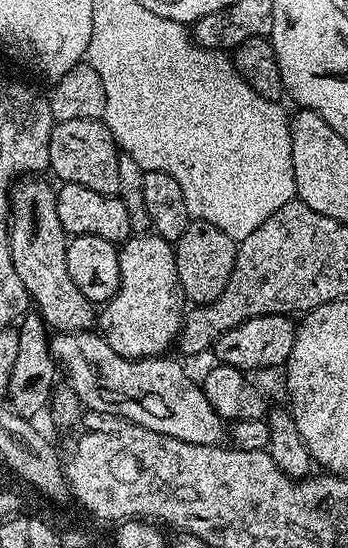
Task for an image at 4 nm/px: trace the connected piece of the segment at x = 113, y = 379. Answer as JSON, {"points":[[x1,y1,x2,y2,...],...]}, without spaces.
{"points":[[88,330,86,332,65,332,62,334,55,334,49,340,51,346,51,357,55,360,56,365,60,369,67,371,66,383,77,394,80,405,84,409,87,408,91,412,100,412,103,416,116,416,114,419,119,422,126,422,129,424,136,424,137,426,145,426,145,430,153,430,157,434,165,434,169,438,177,438,185,442,193,442,194,444,213,444,216,446,224,443,223,434,225,438,225,422,213,410,213,406,209,406,209,398,205,398,200,381,195,380,178,364,175,360,167,360,168,358,152,358,149,360,130,360,121,354,117,354,117,350,113,350,113,346,109,346,109,342,103,339,98,331]]}

